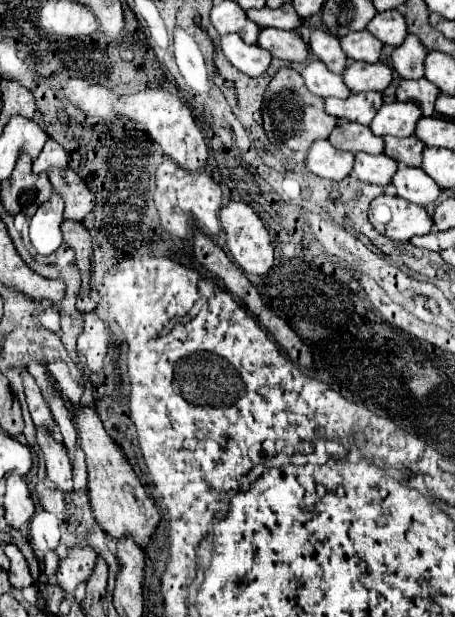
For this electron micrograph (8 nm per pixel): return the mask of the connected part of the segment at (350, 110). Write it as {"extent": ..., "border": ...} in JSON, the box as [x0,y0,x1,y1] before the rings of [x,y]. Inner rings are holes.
{"extent":[324,92,382,124],"border":[[[362,92],[362,94],[350,94],[346,100],[326,98],[324,112],[334,118],[368,124],[380,106],[382,106],[380,92]]]}

